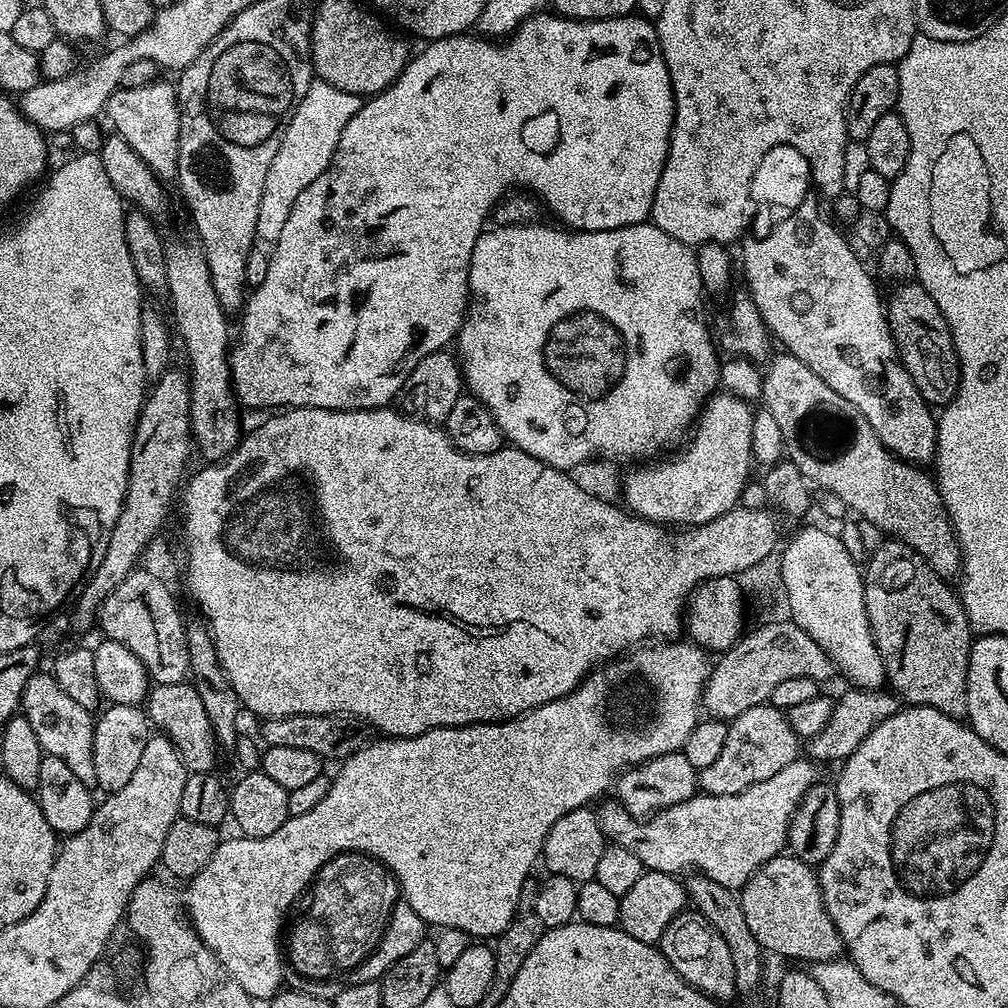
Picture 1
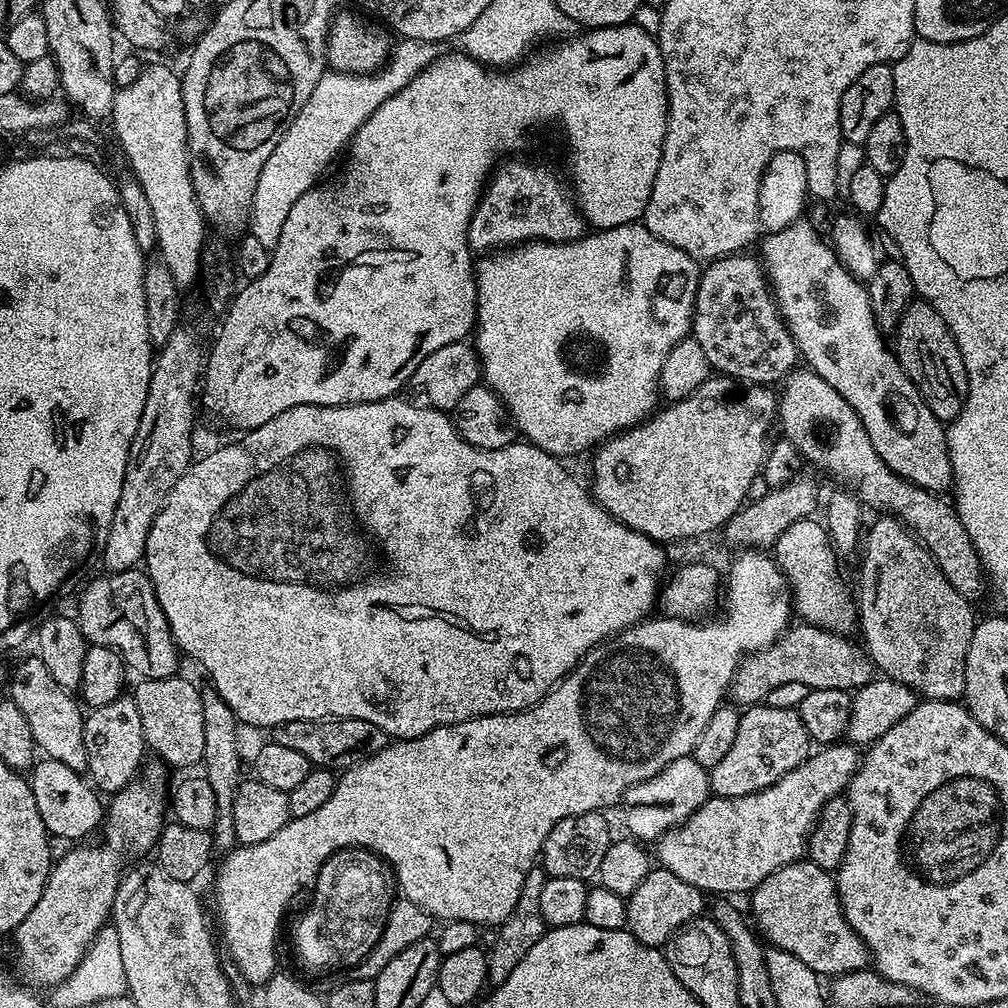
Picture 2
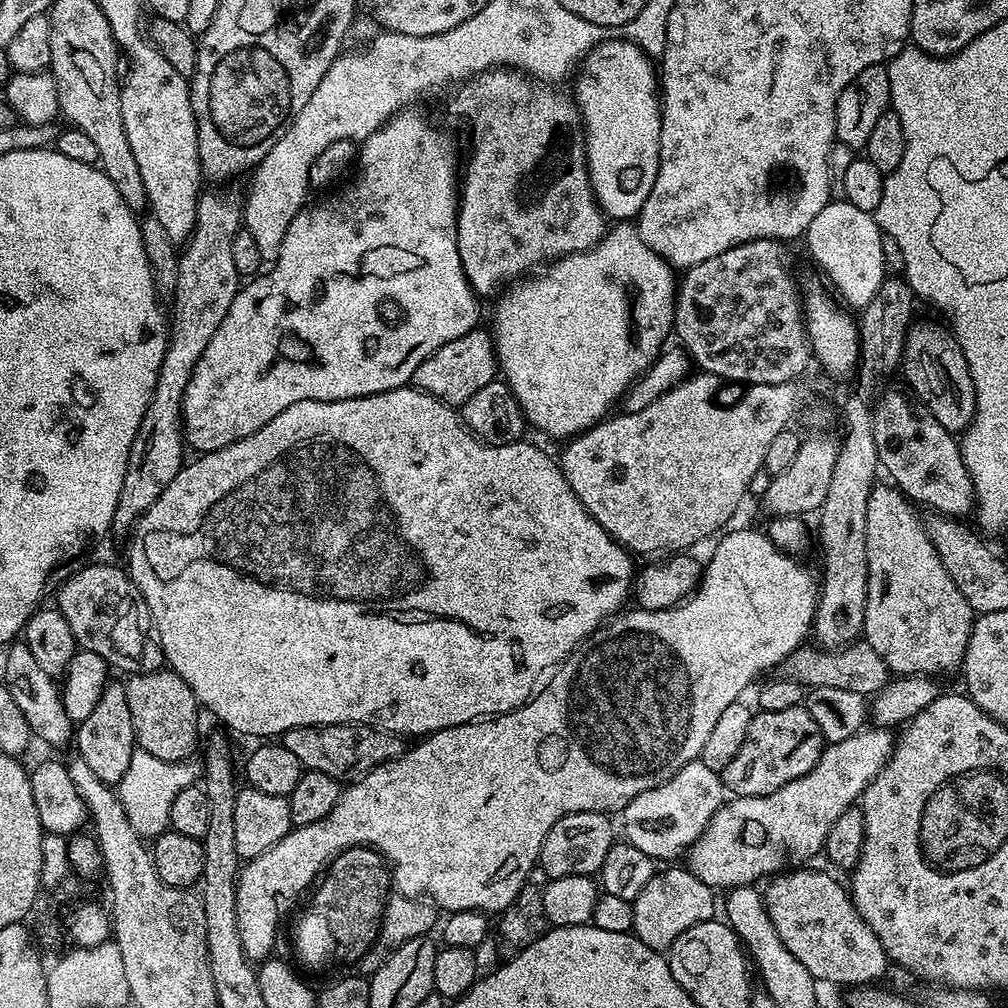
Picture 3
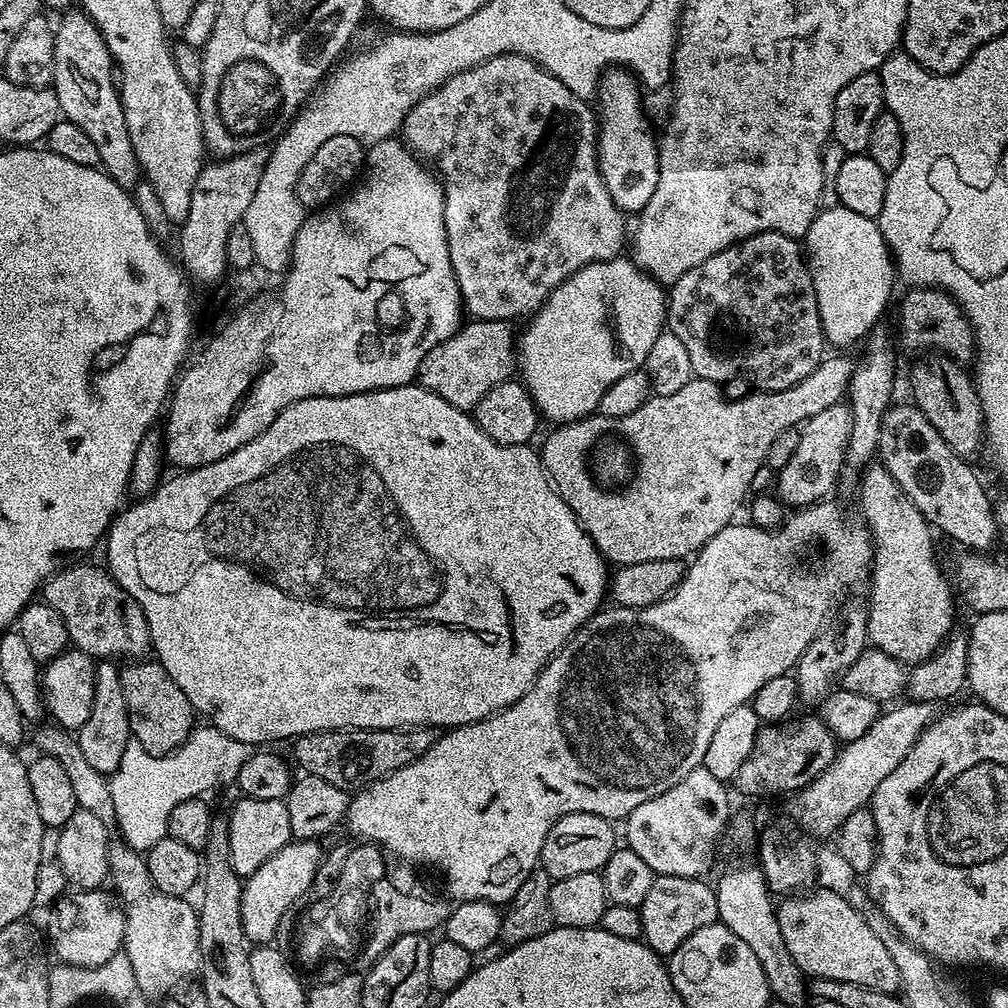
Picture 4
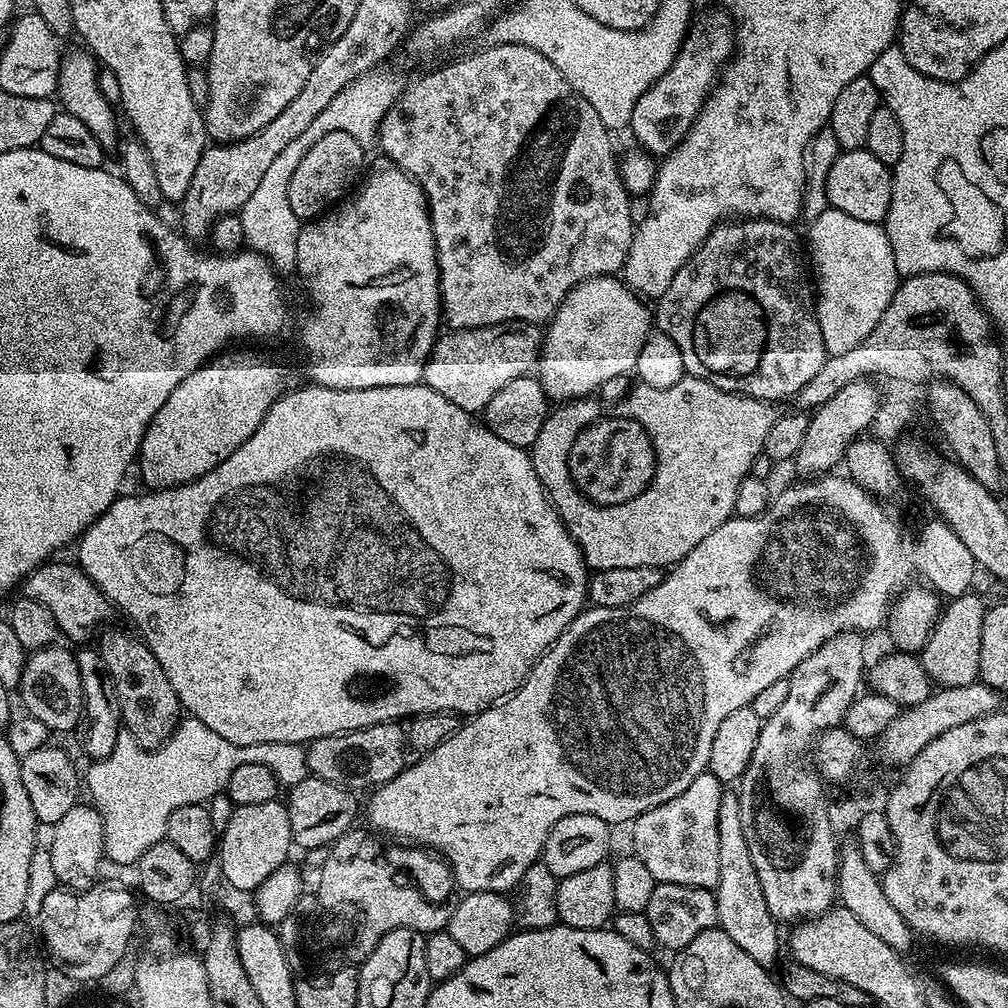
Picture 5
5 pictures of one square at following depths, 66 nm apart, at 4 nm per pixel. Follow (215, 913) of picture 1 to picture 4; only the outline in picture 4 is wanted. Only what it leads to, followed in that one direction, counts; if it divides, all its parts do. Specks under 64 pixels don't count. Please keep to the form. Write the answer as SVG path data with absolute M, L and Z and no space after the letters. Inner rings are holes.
M825 498L819 504L810 504L791 514L792 517L789 515L779 527L773 529L755 527L748 522L744 524L733 522L726 525L695 553L691 561L693 564L687 565L684 579L680 581L675 591L665 596L663 600L645 608L608 606L597 612L548 661L548 665L541 670L540 677L532 684L530 691L522 698L518 698L518 702L486 717L485 720L463 724L460 728L453 728L437 735L434 746L430 746L430 750L426 750L422 758L359 789L349 799L346 828L349 828L354 835L361 836L358 837L361 841L371 842L385 853L393 852L398 859L405 860L408 864L425 864L428 868L437 868L444 875L444 884L448 887L449 894L453 896L451 897L453 901L485 900L497 906L504 906L514 898L518 886L526 882L528 875L537 871L542 842L546 842L546 834L550 834L550 826L554 826L554 822L558 822L566 814L575 812L601 816L603 820L609 822L623 821L631 812L638 810L642 802L650 802L650 798L658 798L658 794L682 782L686 774L703 765L706 746L710 746L710 738L718 722L722 722L722 718L726 718L730 710L738 710L738 706L749 703L752 696L758 690L762 690L766 682L770 682L770 678L791 673L806 646L810 646L812 639L821 632L834 610L845 603L844 596L850 595L852 588L860 588L863 584L865 587L869 583L874 567L874 545L872 533L868 531L867 523L859 515L847 520L843 510L832 501L832 498ZM293 839L274 858L262 862L254 874L250 874L243 881L240 901L242 902L242 922L244 932L249 941L256 946L264 946L276 936L288 907L299 896L304 896L315 885L316 871L320 869L322 857L320 857L319 839L297 840Z

